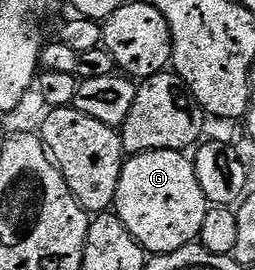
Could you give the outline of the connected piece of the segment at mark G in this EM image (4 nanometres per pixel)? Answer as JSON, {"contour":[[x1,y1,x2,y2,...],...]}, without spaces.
{"contour":[[142,152,123,163,116,214,150,254,165,254,193,245,202,235,208,201,186,152]]}

